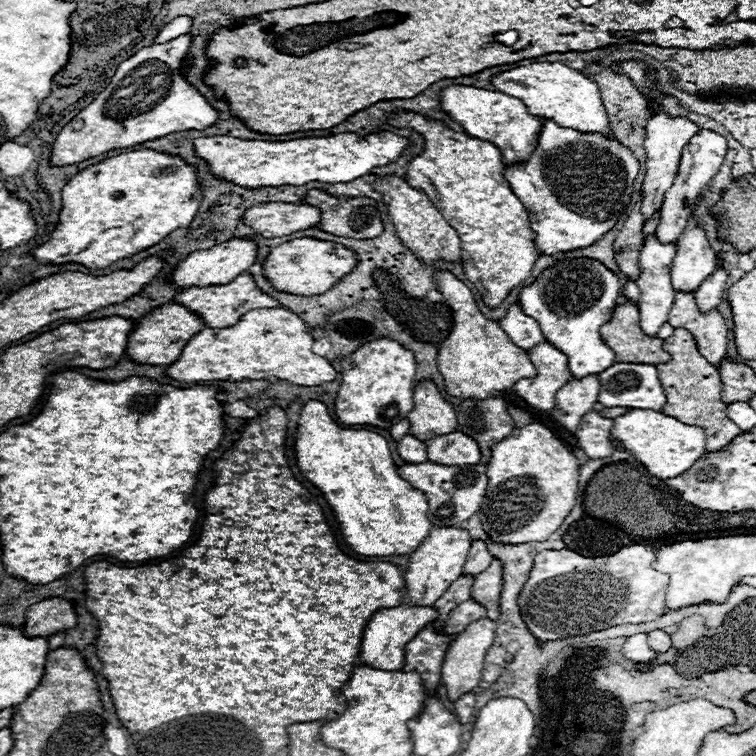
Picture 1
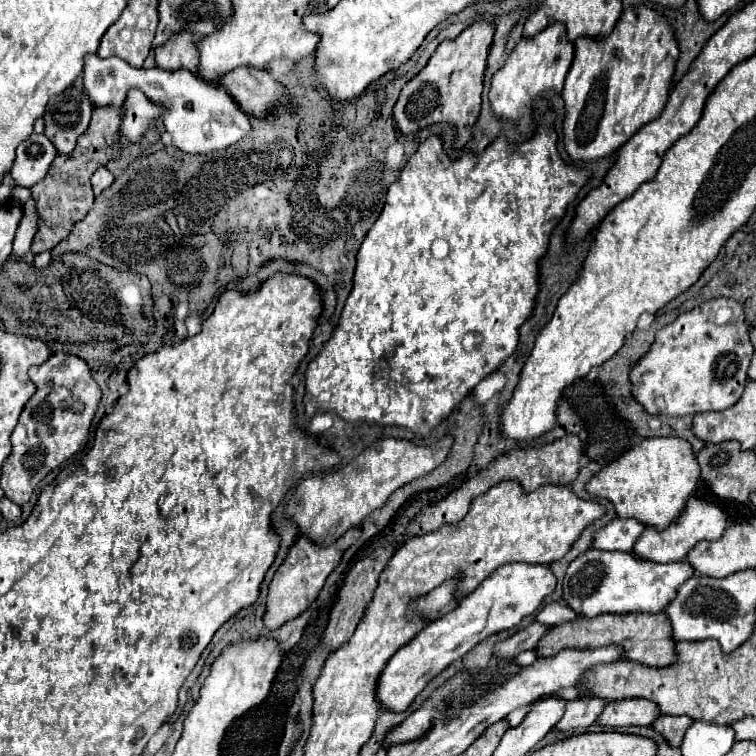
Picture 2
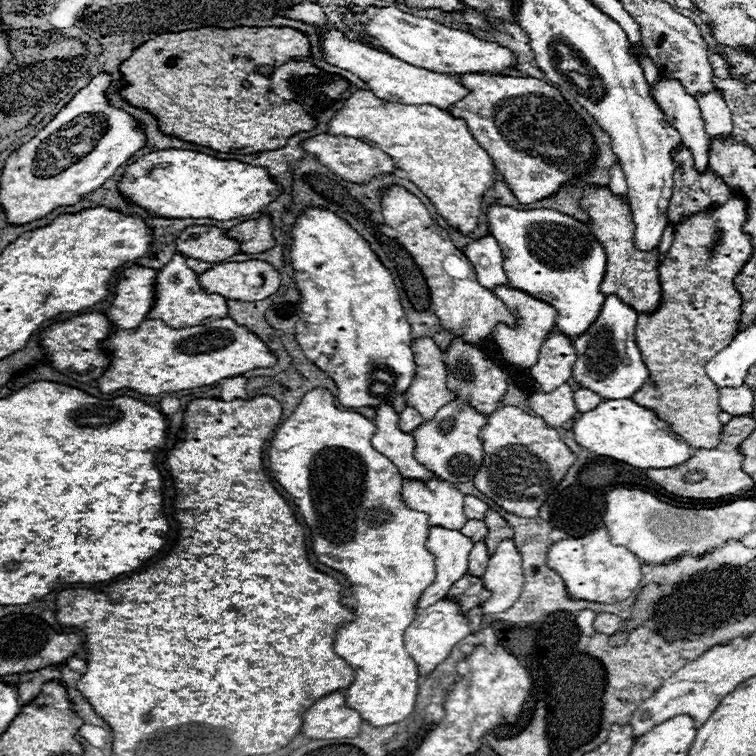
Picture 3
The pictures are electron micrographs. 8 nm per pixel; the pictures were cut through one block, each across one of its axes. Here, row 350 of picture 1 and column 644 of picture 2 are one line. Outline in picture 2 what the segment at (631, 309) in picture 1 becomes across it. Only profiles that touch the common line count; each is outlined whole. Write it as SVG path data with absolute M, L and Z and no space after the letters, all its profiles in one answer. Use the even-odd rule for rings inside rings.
M664 612L658 614L600 614L596 618L576 618L572 622L558 624L546 632L540 640L536 654L538 656L554 656L562 648L600 648L618 644L626 652L624 660L638 662L652 668L662 668L674 662L674 640L670 638L670 620Z

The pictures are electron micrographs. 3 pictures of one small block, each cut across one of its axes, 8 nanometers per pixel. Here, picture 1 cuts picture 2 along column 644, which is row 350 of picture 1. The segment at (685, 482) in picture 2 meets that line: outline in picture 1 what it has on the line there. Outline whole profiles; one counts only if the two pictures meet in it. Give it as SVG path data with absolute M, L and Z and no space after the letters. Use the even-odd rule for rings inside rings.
M438 270L434 284L452 310L452 328L438 352L438 370L444 378L446 392L456 398L488 398L494 392L512 388L520 378L536 376L536 368L530 362L526 350L518 348L498 322L488 320L476 306L470 288L460 282L452 272Z

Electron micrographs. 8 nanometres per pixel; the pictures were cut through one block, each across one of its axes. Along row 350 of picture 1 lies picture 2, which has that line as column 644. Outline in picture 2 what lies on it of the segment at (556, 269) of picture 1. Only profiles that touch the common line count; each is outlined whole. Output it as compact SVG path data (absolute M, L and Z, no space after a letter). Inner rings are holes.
M586 550L568 566L562 598L578 616L584 618L594 618L598 614L662 612L676 596L678 586L684 584L692 574L694 570L688 562L656 564L636 558L632 552Z

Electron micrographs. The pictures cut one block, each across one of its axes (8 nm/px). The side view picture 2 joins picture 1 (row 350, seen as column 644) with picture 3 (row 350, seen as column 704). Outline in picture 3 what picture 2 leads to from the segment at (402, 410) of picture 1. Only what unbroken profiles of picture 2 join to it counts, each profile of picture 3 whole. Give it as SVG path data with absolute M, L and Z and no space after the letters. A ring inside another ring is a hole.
M308 206L304 212L298 214L296 222L292 224L290 228L290 236L292 236L292 242L290 242L290 260L292 260L292 268L294 268L294 280L296 280L296 286L298 286L298 292L300 292L300 320L296 324L296 342L300 346L306 346L302 348L304 356L314 364L318 366L320 370L324 370L338 386L338 402L342 406L350 406L350 408L360 408L360 406L378 406L378 404L384 404L384 402L392 402L394 394L402 394L406 392L406 388L412 384L412 378L416 374L416 364L414 364L414 356L412 356L412 336L410 336L410 324L404 322L404 308L400 306L400 298L398 298L398 290L394 286L394 280L392 280L392 274L388 272L388 268L380 262L380 258L376 256L376 252L370 248L370 244L344 220L340 218L336 212L332 210L326 210L326 208L318 208L318 206Z

